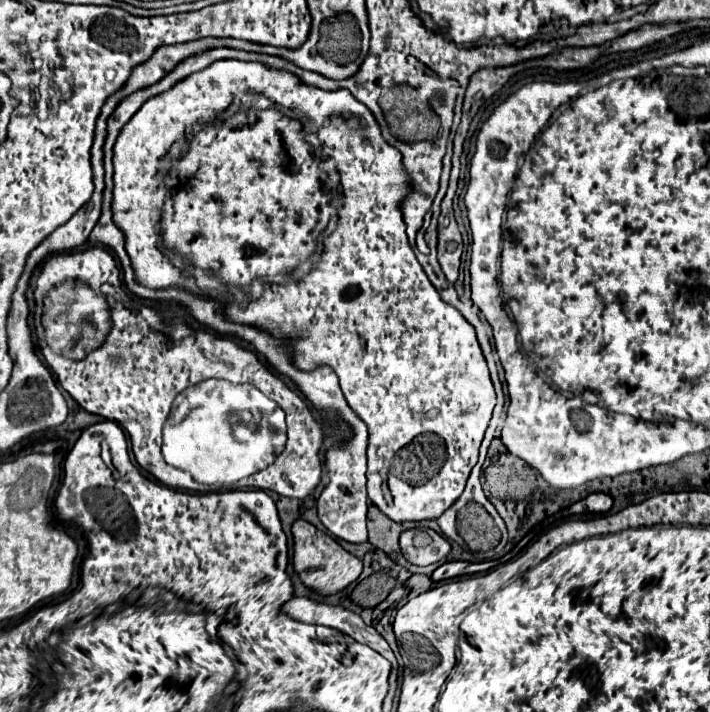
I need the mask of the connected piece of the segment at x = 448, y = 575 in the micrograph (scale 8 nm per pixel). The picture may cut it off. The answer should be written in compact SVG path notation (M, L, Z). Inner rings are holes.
M446 561L442 563L434 573L432 573L432 581L446 581L446 579L454 579L454 577L462 577L462 575L470 575L470 573L478 573L474 569L474 563L468 561Z

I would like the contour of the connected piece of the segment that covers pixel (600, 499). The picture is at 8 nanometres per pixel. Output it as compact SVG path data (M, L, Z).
M590 493L584 499L584 505L590 513L606 513L612 507L612 497L606 493Z

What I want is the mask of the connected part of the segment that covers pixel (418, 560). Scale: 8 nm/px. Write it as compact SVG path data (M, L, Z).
M414 527L400 535L400 549L404 559L412 565L430 565L446 559L450 541L428 527Z

